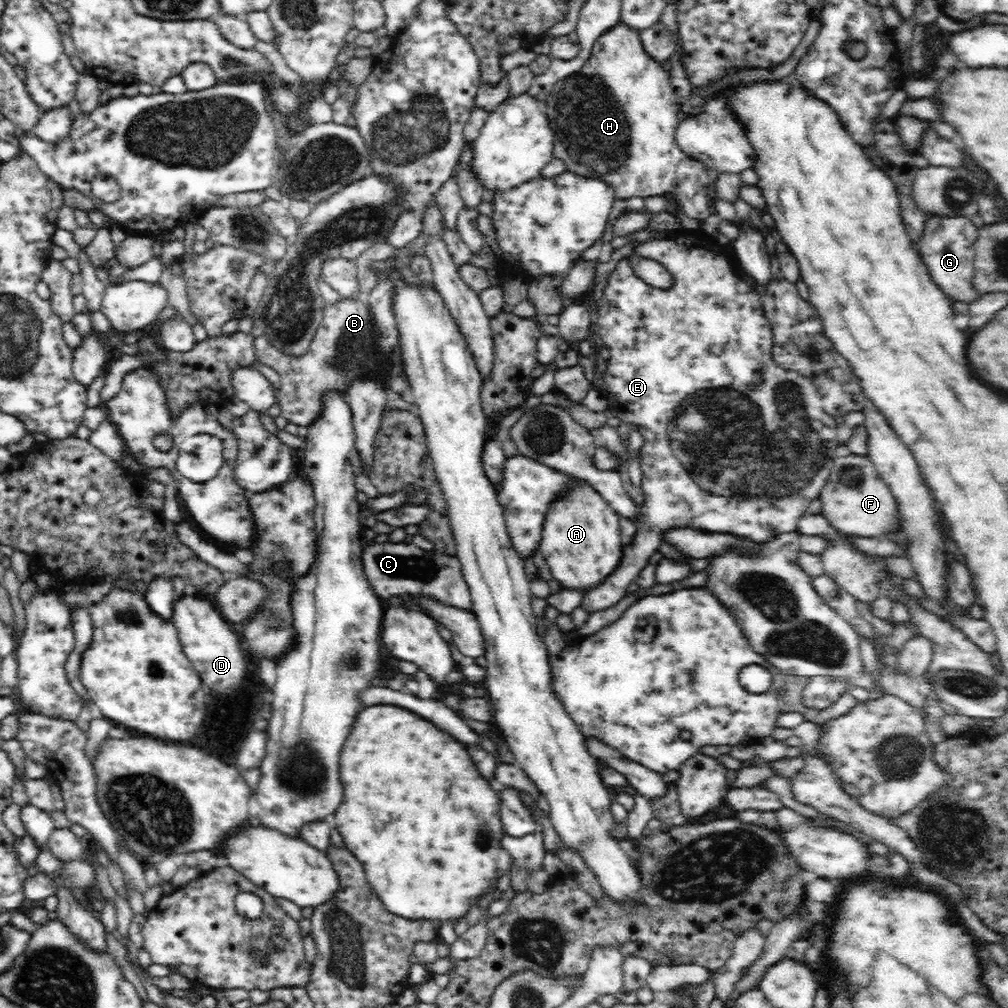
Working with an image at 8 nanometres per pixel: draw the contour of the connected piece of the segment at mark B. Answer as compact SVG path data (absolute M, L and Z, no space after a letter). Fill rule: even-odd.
M340 297L334 304L324 304L322 320L314 337L304 352L284 351L264 336L253 337L256 360L272 367L281 377L278 392L281 416L306 430L326 411L331 396L346 396L352 385L358 382L380 383L389 397L409 397L411 381L403 360L400 336L392 342L392 348L383 348L384 330L376 321L374 309L368 298Z

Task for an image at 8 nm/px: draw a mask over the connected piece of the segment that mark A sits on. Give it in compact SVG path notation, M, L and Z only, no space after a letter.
M578 487L571 495L552 503L539 548L552 578L558 580L563 589L590 591L618 570L624 556L619 517L593 487Z

